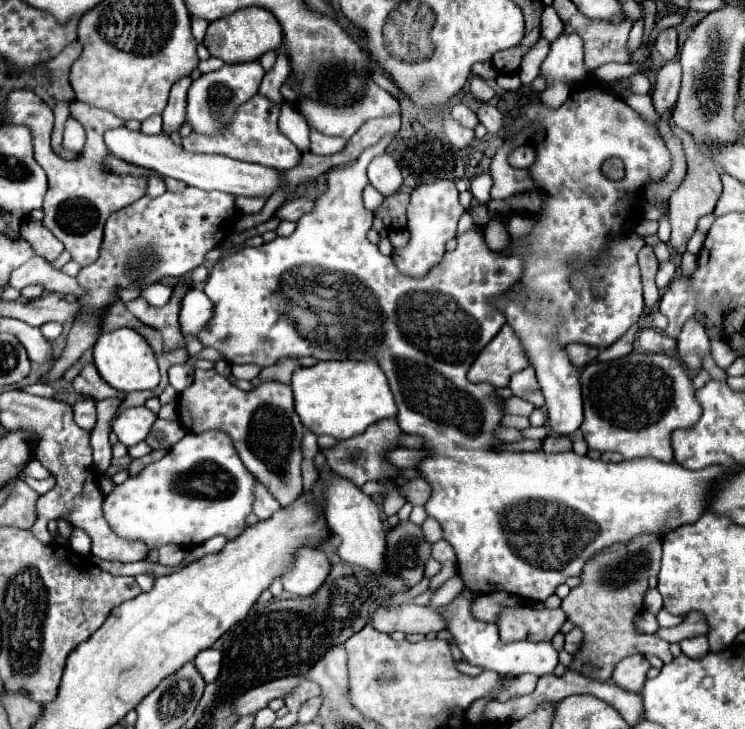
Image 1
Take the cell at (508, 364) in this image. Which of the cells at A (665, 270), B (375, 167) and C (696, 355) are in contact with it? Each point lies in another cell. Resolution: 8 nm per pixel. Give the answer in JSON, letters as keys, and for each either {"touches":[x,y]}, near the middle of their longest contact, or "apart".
{"A":"apart","B":"apart","C":"apart"}

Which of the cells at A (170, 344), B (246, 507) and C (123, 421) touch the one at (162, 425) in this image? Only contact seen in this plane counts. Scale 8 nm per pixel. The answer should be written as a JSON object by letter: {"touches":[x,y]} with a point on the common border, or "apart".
{"A":"apart","B":{"touches":[178,441]},"C":{"touches":[150,428]}}

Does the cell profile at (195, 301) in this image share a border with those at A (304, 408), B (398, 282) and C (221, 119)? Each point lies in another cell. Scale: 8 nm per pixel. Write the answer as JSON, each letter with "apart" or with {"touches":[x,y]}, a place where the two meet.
{"A":"apart","B":{"touches":[213,311]},"C":"apart"}

